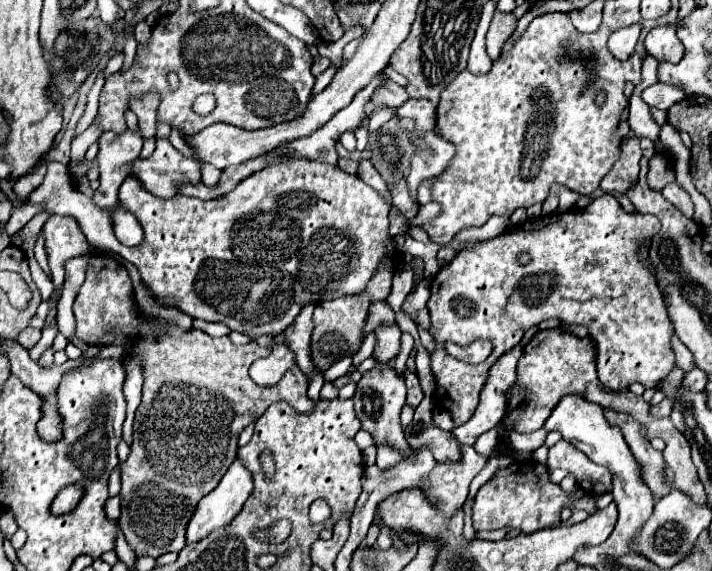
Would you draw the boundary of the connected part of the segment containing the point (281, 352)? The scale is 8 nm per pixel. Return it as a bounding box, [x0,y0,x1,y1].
[249,346,294,386]

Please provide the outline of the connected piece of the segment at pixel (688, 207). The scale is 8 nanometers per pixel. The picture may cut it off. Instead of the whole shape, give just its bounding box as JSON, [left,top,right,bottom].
[662,182,694,218]

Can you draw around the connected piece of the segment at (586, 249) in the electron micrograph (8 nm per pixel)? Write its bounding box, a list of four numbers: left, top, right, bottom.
[428,194,674,426]

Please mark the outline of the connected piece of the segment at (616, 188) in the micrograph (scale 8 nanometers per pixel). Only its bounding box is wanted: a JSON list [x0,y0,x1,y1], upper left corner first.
[600,136,640,194]

